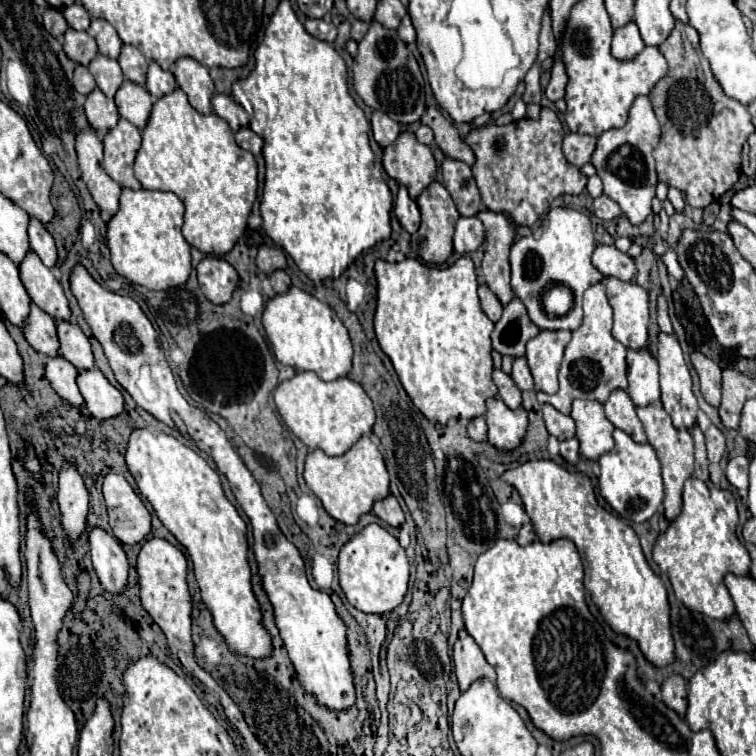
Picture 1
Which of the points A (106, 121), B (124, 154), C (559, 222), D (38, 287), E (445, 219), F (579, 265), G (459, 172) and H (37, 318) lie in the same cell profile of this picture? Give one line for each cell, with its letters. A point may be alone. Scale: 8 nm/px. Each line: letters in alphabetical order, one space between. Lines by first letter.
A
B
C F
D
E
G
H

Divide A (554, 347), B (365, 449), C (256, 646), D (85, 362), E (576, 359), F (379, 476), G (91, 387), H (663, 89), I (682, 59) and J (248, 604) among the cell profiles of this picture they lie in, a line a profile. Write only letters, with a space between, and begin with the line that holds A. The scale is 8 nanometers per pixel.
A
B F
C J
D
E
G
H I

